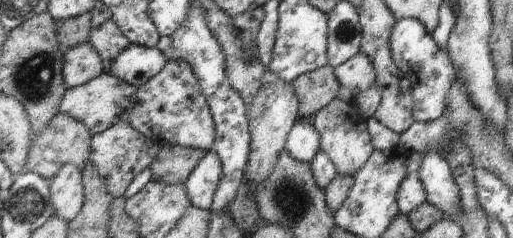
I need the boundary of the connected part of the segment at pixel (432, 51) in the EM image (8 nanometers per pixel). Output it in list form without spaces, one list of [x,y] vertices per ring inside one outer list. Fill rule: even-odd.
[[[413,18],[396,20],[390,33],[389,43],[395,65],[405,75],[409,77],[415,75],[417,80],[417,84],[409,94],[414,99],[412,109],[414,121],[425,123],[443,116],[450,89],[456,79],[456,71],[448,53],[435,43],[425,26]]]

